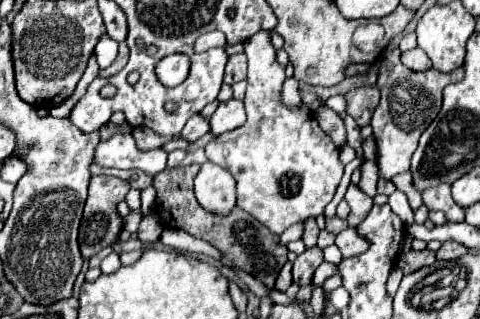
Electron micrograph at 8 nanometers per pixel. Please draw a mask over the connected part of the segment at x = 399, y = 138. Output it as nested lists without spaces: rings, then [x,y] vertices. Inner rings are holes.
[[[393,48],[387,50],[379,70],[377,70],[377,86],[381,90],[381,102],[373,114],[371,126],[373,134],[377,138],[379,146],[379,172],[385,178],[391,178],[395,174],[407,172],[411,166],[411,156],[417,148],[417,140],[423,134],[423,130],[435,120],[435,116],[441,110],[441,92],[447,84],[459,82],[463,78],[463,68],[457,68],[449,74],[443,74],[435,68],[427,72],[413,72],[401,62],[401,50]]]

